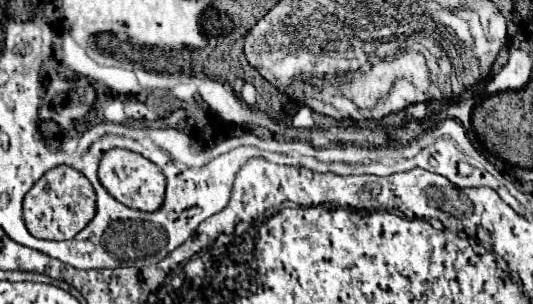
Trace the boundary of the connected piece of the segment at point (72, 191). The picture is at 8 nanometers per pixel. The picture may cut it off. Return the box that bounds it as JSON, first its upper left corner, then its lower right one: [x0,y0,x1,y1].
[24,166,96,240]

